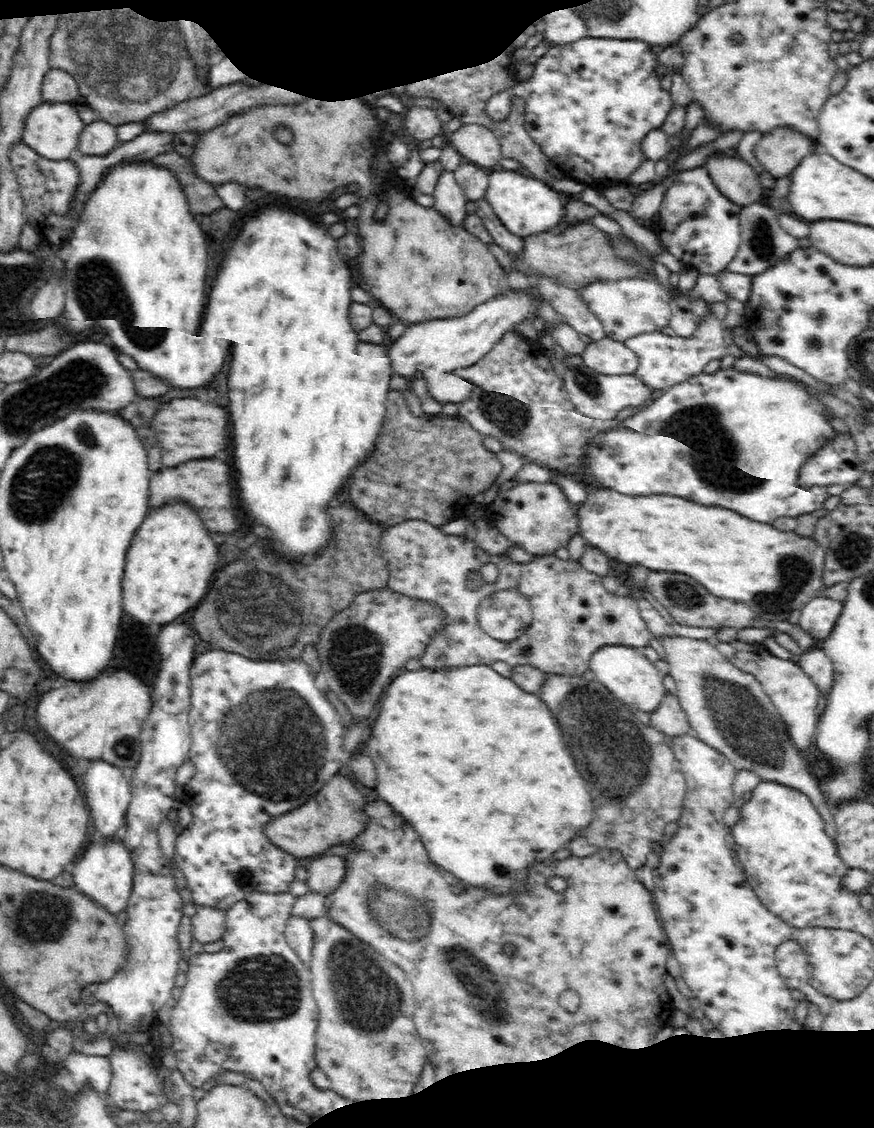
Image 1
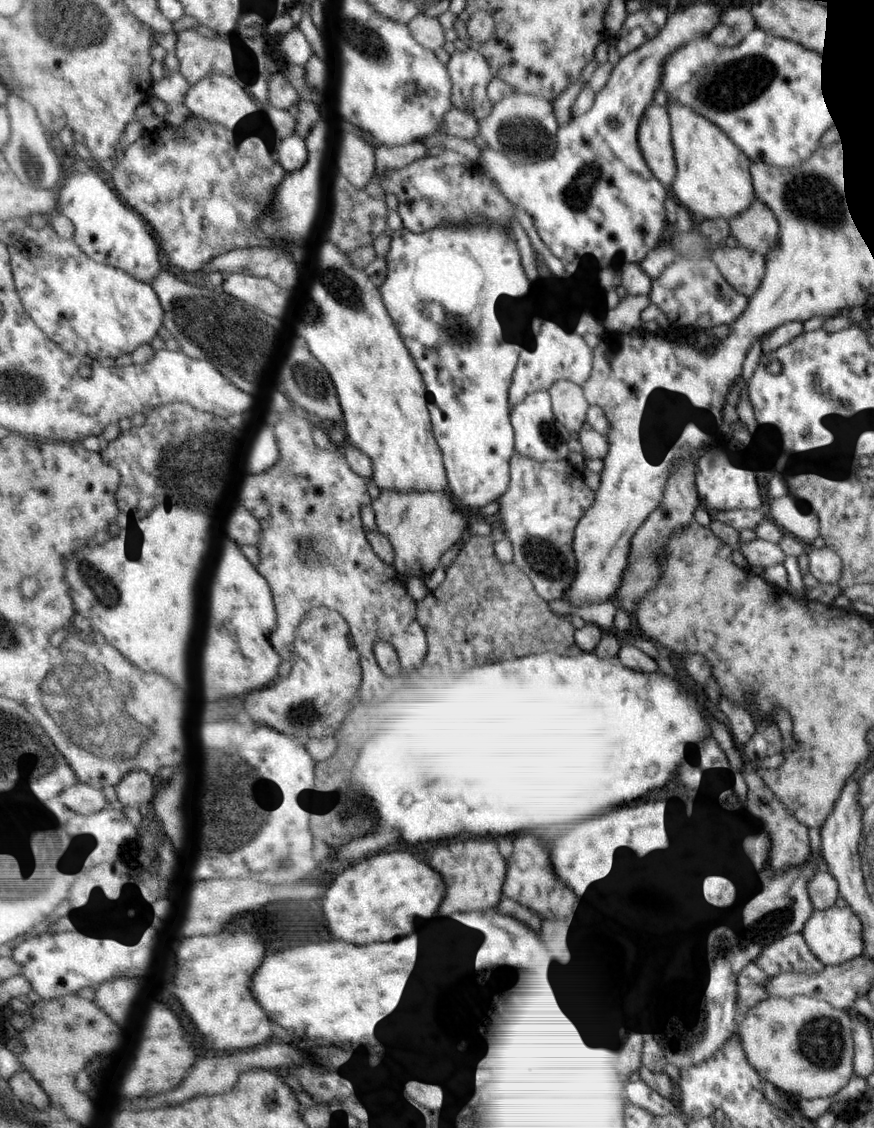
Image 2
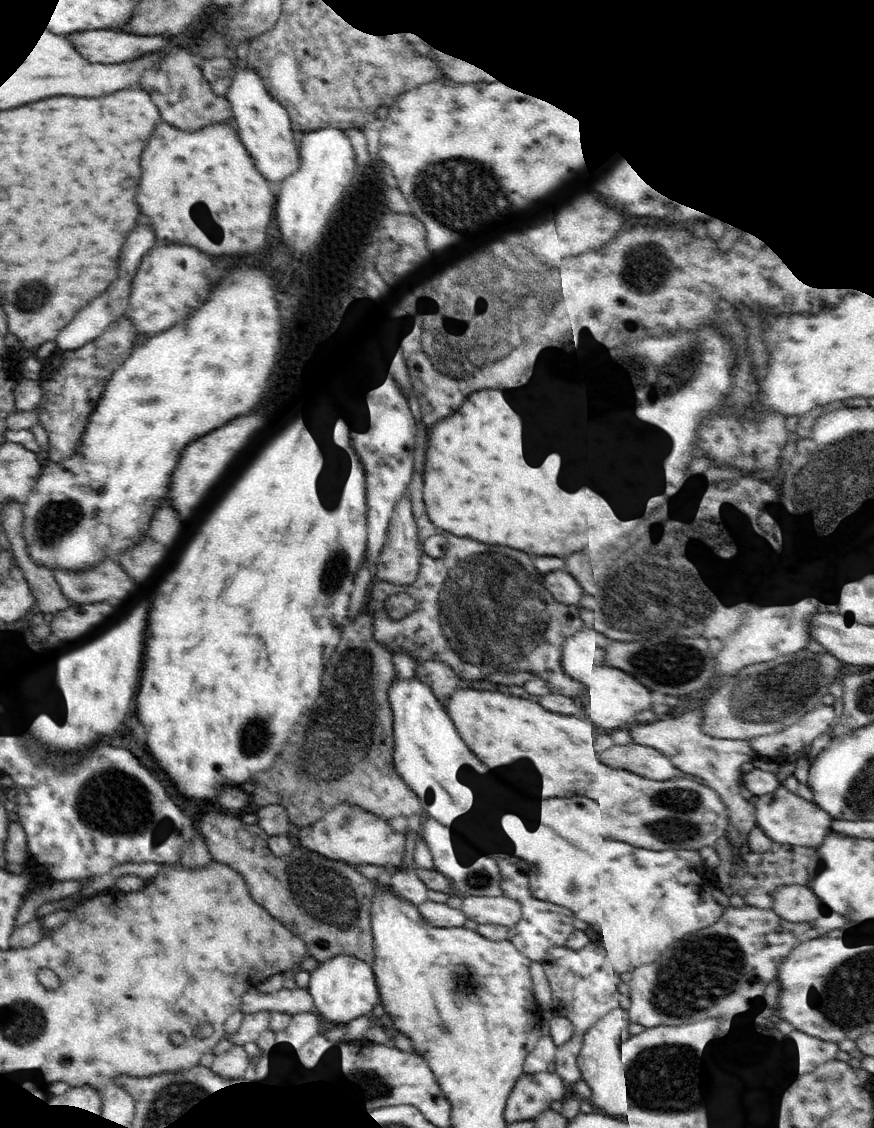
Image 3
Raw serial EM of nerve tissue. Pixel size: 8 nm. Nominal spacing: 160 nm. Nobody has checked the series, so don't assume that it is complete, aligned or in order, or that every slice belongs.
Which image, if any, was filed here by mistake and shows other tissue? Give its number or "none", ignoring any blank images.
none

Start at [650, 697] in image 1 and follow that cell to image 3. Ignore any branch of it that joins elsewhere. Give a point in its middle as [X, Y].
[604, 695]

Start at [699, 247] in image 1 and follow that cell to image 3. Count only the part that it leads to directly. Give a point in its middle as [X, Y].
[531, 1094]

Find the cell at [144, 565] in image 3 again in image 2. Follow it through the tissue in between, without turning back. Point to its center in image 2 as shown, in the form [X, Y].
[474, 870]

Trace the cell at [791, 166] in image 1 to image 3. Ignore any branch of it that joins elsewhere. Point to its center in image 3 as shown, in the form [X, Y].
[549, 1126]

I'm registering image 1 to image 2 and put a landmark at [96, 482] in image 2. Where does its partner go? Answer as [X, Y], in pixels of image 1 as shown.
[616, 880]

